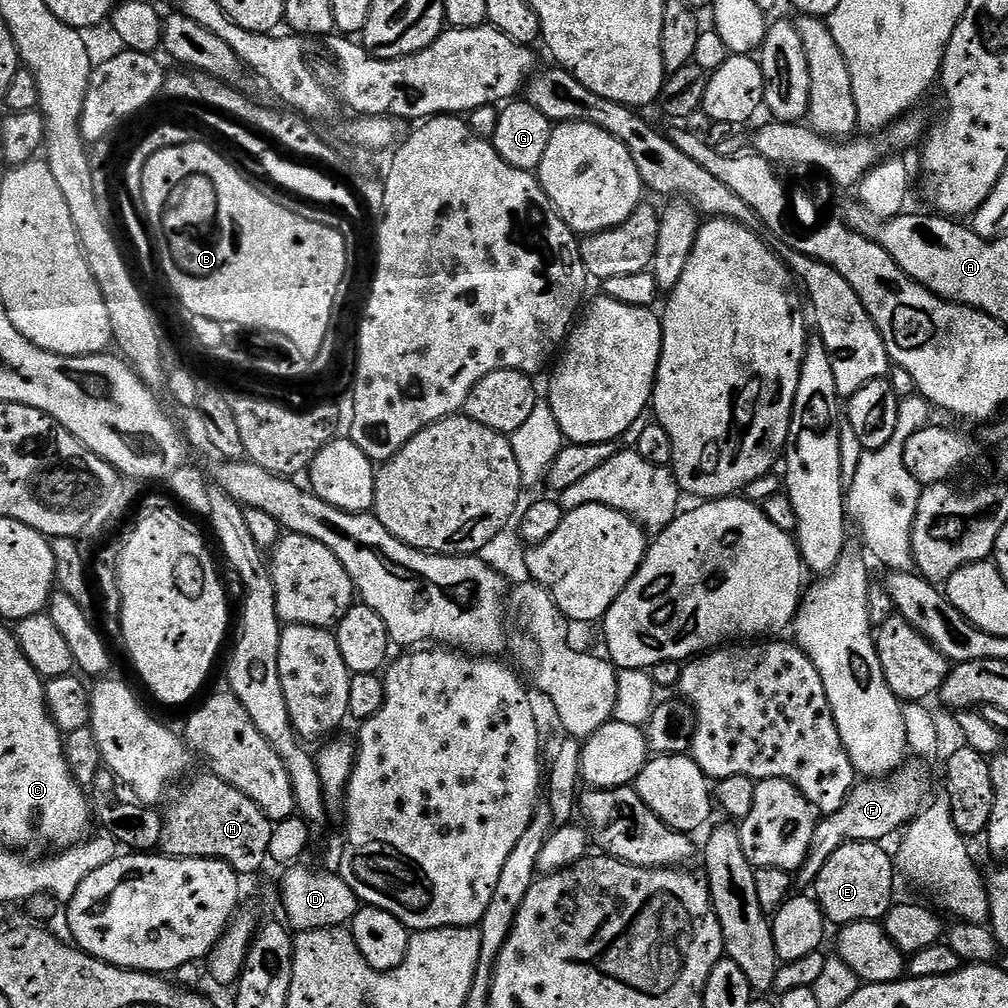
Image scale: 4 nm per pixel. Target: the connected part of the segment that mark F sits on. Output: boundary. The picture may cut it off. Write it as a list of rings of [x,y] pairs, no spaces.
[[[905,762],[896,769],[890,776],[883,778],[868,778],[863,782],[857,783],[853,788],[851,794],[844,800],[842,810],[838,810],[834,814],[823,817],[817,823],[814,830],[814,838],[810,842],[810,850],[806,854],[806,862],[798,870],[798,880],[808,886],[815,885],[818,874],[822,874],[822,866],[826,866],[826,862],[830,862],[830,854],[834,854],[834,850],[838,850],[842,846],[846,846],[850,842],[866,842],[871,840],[873,842],[887,841],[887,836],[892,836],[901,831],[905,826],[912,823],[917,816],[920,815],[922,809],[925,807],[926,799],[924,795],[928,792],[928,772],[923,768],[923,763]]]

